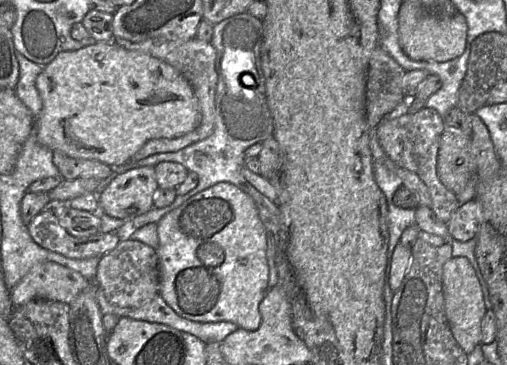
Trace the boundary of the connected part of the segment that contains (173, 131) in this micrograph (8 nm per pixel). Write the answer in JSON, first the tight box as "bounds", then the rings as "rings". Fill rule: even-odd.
{"bounds":[35,42,200,167],"rings":[[[96,42],[75,51],[60,52],[36,78],[36,87],[42,99],[42,110],[35,119],[38,142],[51,151],[61,151],[73,158],[100,161],[110,167],[126,165],[141,147],[152,139],[173,139],[195,130],[200,124],[200,112],[194,91],[189,82],[171,65],[151,55],[128,51],[111,42]]]}

